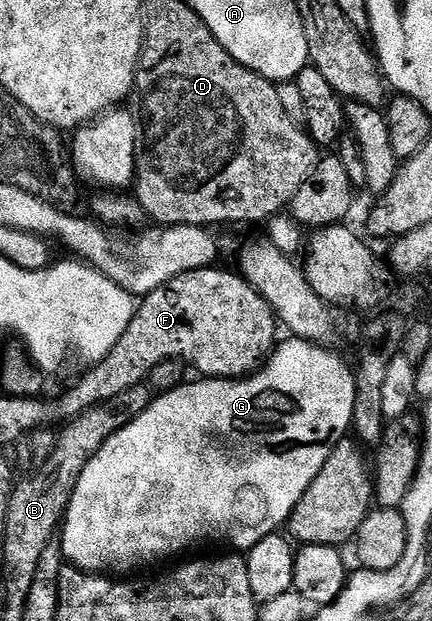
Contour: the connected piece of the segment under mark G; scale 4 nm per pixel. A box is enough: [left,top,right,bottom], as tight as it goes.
[60,337,358,576]

